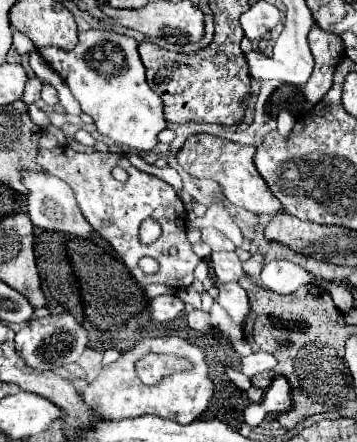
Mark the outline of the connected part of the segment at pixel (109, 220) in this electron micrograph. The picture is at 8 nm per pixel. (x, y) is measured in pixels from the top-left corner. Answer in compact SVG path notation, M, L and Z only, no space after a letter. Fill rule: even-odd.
M57 146L51 150L39 150L37 164L43 166L49 174L65 180L71 186L87 222L95 228L97 234L101 234L119 252L129 272L141 286L149 286L149 284L165 284L171 288L191 286L193 270L201 262L201 258L193 252L191 242L187 240L187 234L185 234L187 212L181 198L173 190L173 186L169 186L167 182L151 174L145 174L133 168L127 158L121 158L111 152L109 154L103 154L103 152L81 154L81 152L71 150L69 146ZM115 166L127 170L129 174L127 182L119 182L113 178L111 168ZM149 216L161 224L163 234L157 242L145 246L139 242L139 224ZM141 256L155 258L161 264L161 274L141 272L141 268L137 266Z

